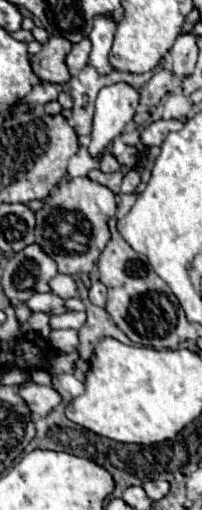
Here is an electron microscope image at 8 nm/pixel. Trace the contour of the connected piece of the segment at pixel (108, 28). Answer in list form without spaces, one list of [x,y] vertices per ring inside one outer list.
[[[96,16],[94,18],[94,28],[90,32],[90,42],[92,42],[92,52],[90,52],[90,66],[98,70],[98,74],[110,74],[114,68],[108,62],[108,54],[112,48],[114,32],[116,32],[116,22],[112,18]]]

